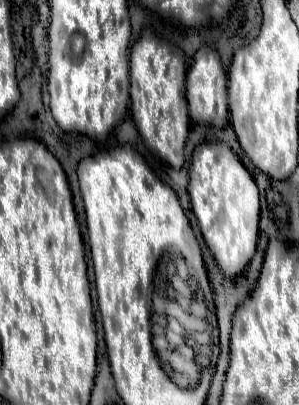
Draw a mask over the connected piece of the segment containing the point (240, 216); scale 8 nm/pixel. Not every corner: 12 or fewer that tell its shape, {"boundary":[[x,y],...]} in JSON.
{"boundary":[[224,143],[192,157],[188,195],[226,279],[258,241],[260,195]]}

